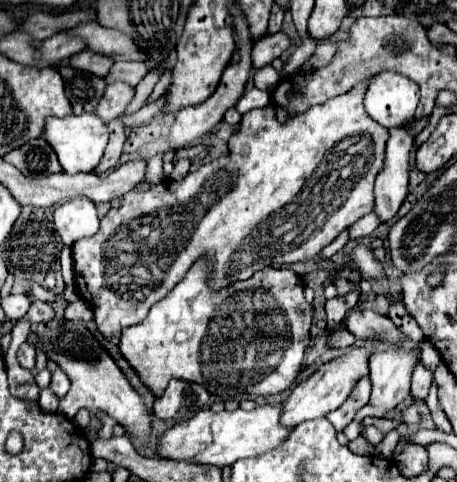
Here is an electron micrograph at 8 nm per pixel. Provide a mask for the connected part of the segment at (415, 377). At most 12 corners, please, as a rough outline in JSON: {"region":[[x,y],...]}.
{"region":[[418,364],[412,374],[412,396],[424,402],[432,372]]}

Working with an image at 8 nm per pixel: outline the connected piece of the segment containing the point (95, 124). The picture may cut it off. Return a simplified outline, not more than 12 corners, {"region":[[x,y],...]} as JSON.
{"region":[[96,114],[50,116],[44,138],[66,174],[92,172],[108,144]]}

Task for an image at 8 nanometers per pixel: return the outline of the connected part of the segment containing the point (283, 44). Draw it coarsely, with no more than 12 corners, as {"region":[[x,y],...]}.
{"region":[[284,32],[266,34],[252,48],[252,68],[272,64],[288,48]]}

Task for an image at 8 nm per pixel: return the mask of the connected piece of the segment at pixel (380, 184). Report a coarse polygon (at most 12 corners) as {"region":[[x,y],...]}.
{"region":[[392,128],[376,176],[374,212],[388,222],[408,194],[406,128]]}

